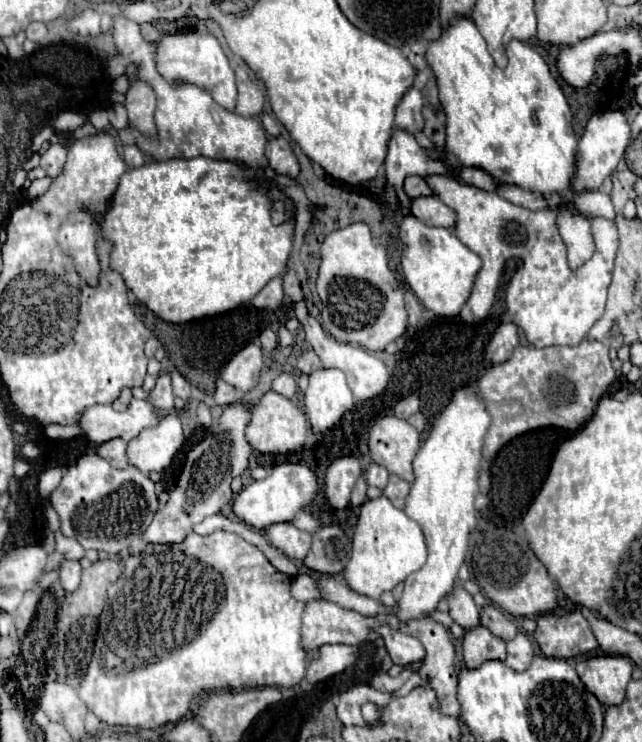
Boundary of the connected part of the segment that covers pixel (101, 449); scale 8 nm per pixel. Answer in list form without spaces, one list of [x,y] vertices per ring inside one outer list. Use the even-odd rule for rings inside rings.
[[[112,438],[104,444],[96,446],[98,456],[102,456],[106,462],[110,462],[114,468],[124,468],[128,466],[128,458],[126,458],[126,442],[122,438]]]

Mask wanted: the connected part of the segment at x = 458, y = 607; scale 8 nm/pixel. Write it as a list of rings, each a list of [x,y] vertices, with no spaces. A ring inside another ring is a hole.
[[[454,588],[448,596],[448,606],[450,606],[450,616],[456,624],[460,624],[464,630],[476,628],[480,624],[480,616],[478,616],[478,608],[472,600],[472,596],[462,588]]]

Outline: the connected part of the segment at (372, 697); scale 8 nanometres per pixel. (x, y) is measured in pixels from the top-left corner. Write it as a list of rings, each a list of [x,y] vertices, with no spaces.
[[[354,686],[350,690],[346,690],[342,696],[340,696],[340,704],[338,704],[338,718],[344,726],[368,726],[360,708],[362,704],[366,702],[372,702],[378,706],[378,710],[382,710],[386,704],[388,704],[390,696],[388,694],[382,694],[380,690],[374,690],[372,686]]]

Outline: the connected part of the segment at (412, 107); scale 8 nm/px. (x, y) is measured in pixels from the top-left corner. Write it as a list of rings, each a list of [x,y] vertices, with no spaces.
[[[410,86],[396,106],[396,128],[416,132],[422,130],[422,94],[416,86]]]

